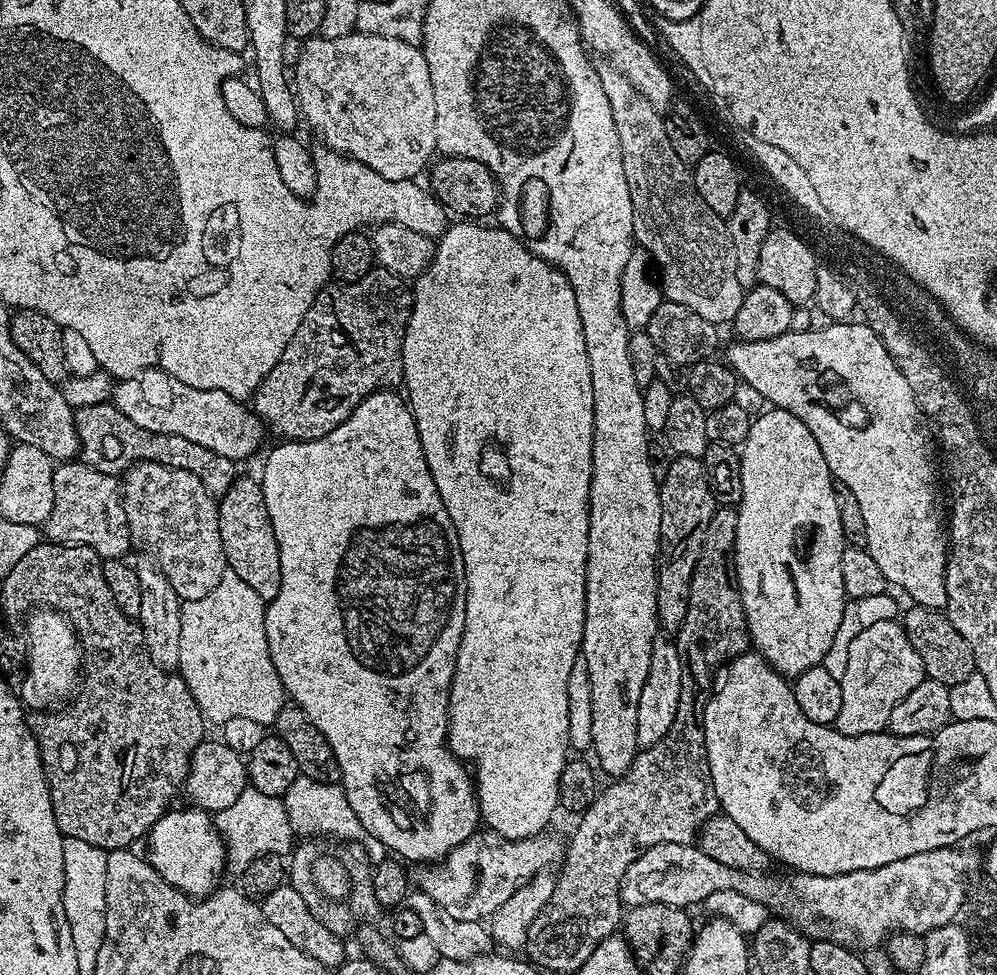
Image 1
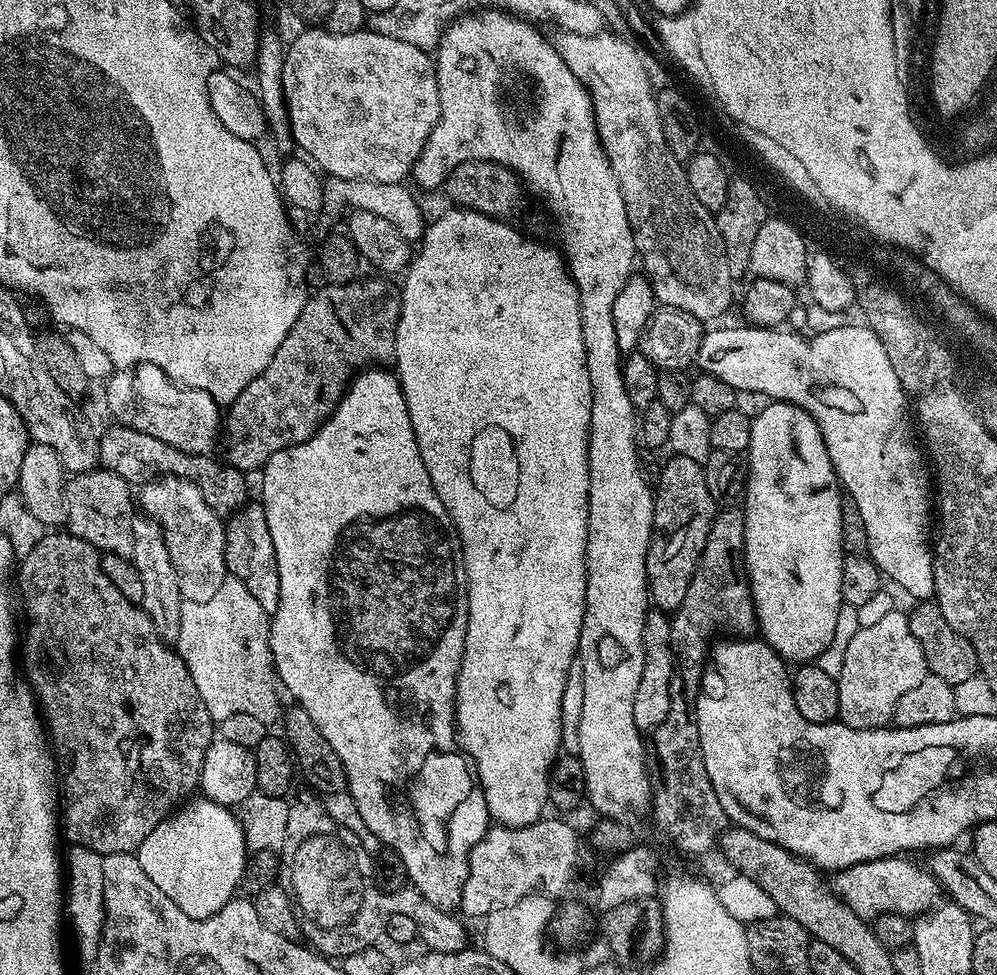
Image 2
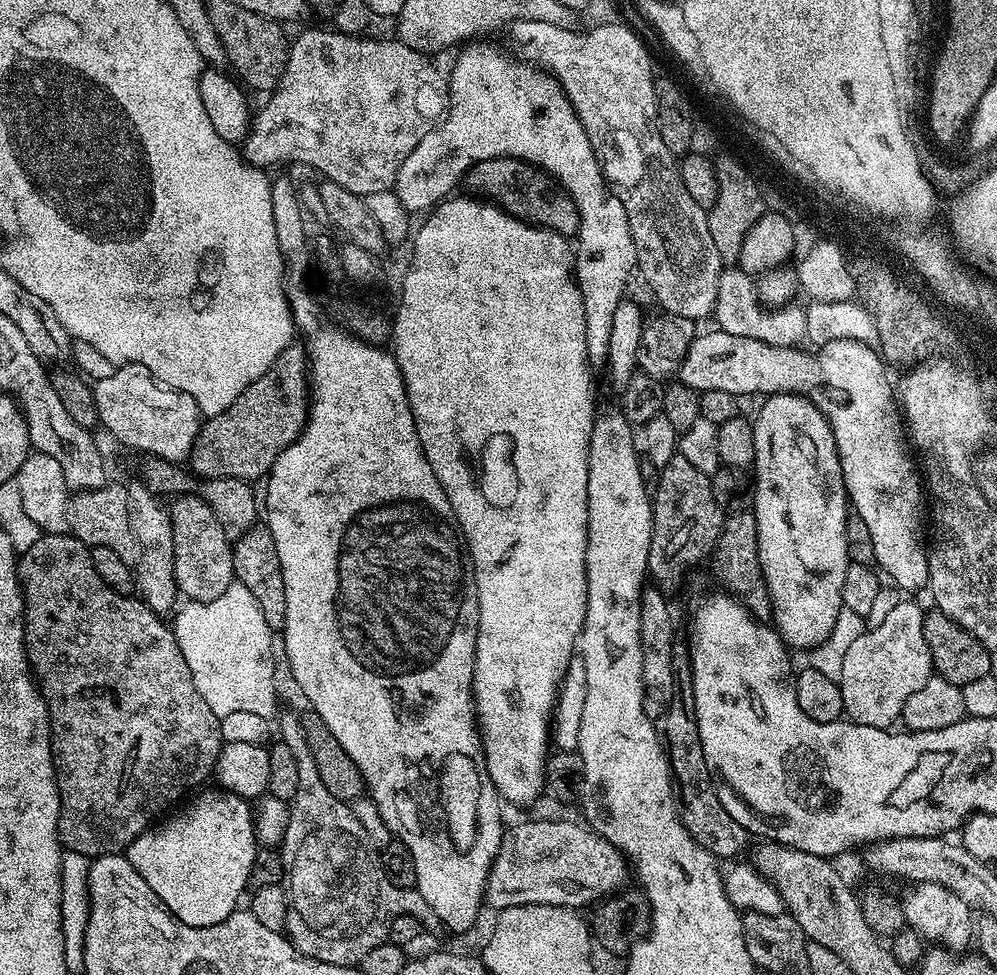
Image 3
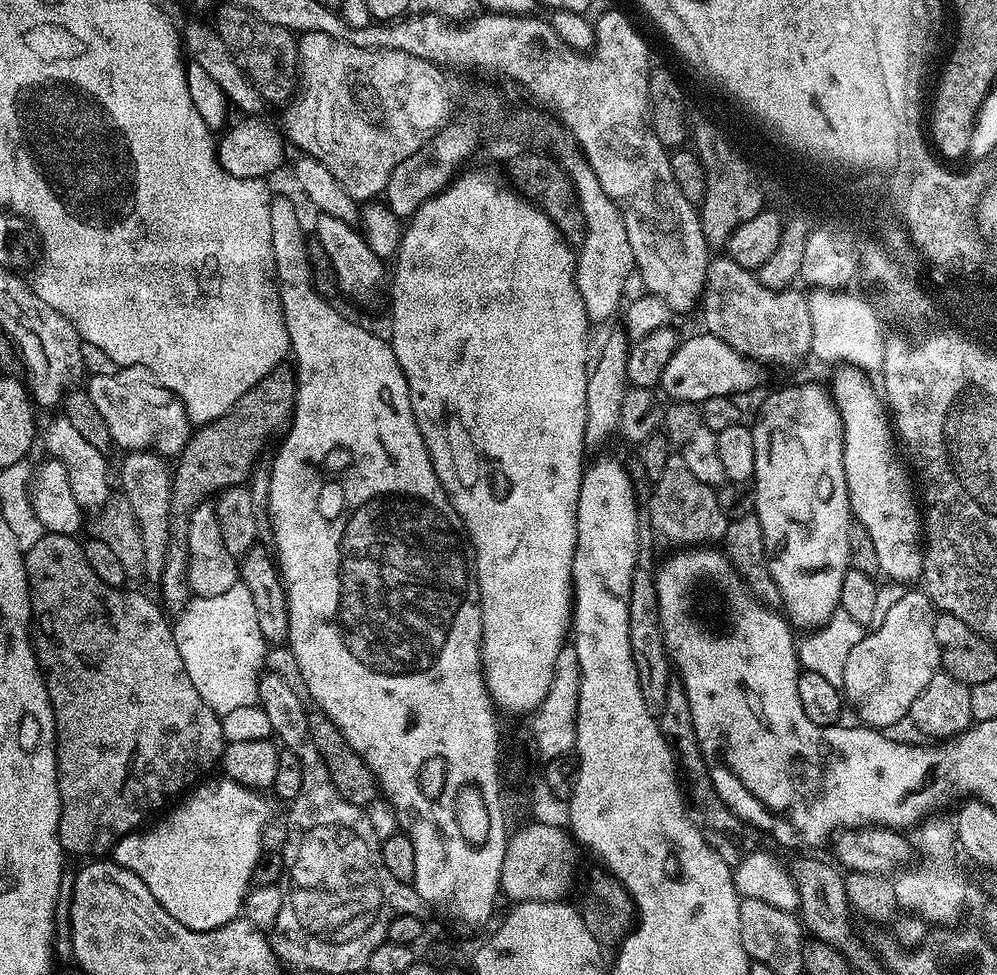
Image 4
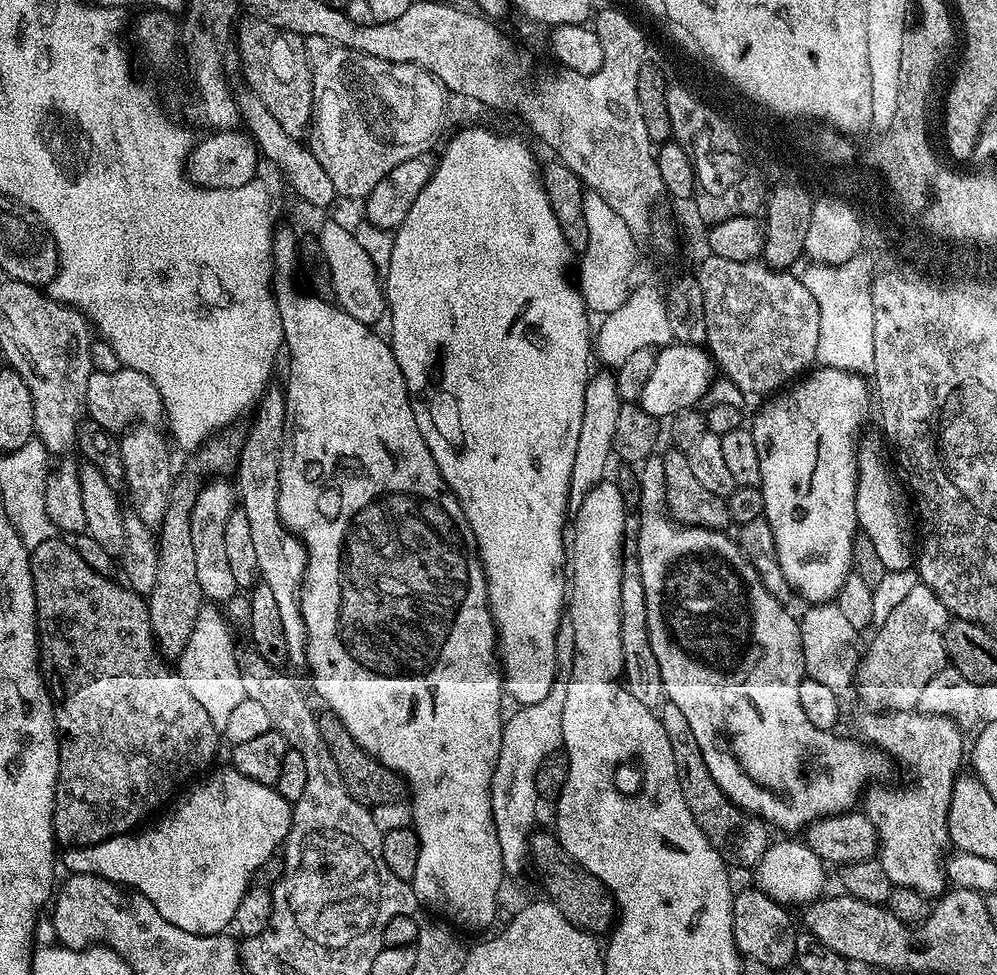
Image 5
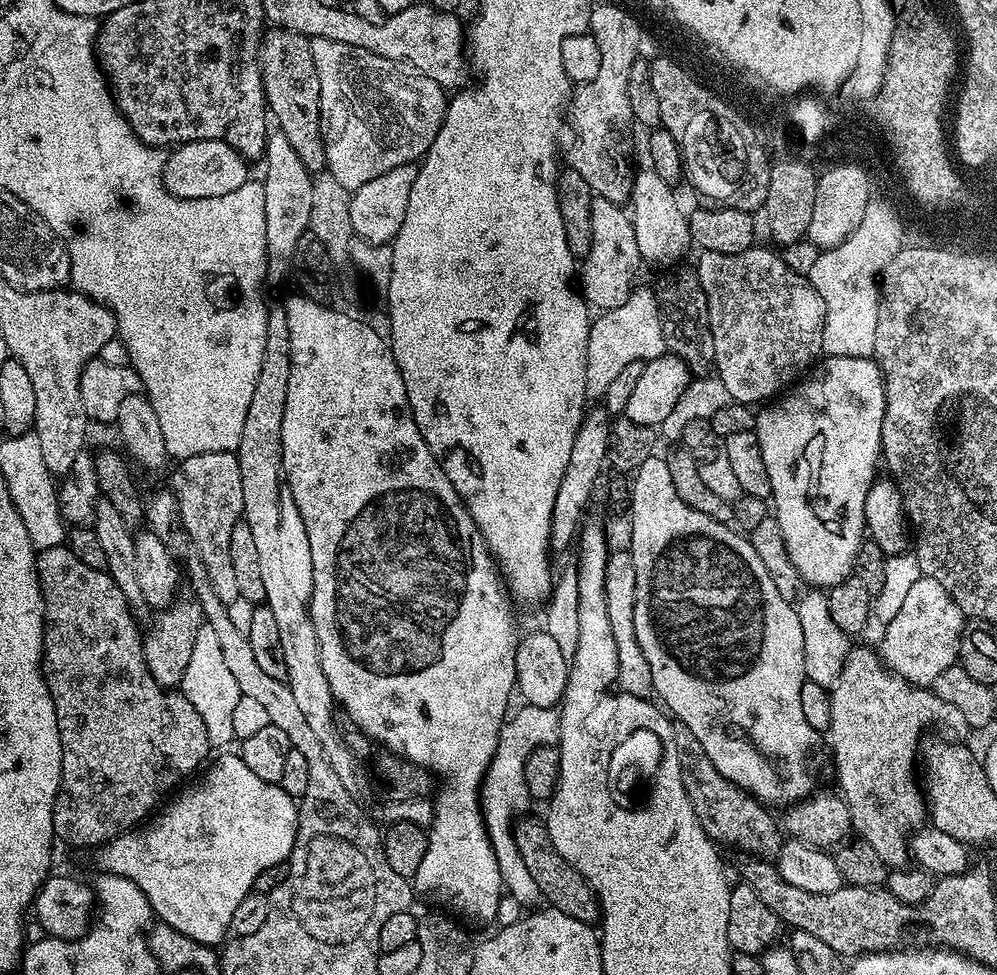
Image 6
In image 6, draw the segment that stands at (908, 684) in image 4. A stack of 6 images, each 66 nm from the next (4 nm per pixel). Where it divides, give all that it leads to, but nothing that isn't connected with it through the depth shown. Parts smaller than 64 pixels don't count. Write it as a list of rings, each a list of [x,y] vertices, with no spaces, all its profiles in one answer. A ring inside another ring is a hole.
[[[922,576],[908,592],[898,614],[883,625],[884,637],[878,643],[881,660],[892,672],[896,672],[909,684],[930,686],[951,664],[957,663],[960,654],[960,635],[966,617],[950,598],[950,594],[934,578]]]

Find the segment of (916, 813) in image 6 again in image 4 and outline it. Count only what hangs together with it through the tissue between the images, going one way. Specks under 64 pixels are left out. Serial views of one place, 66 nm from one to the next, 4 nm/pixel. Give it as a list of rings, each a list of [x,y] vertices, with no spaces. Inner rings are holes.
[[[933,814],[915,829],[914,848],[920,851],[920,864],[905,866],[891,877],[897,905],[901,909],[911,910],[932,926],[948,926],[960,916],[964,908],[964,895],[968,888],[962,877],[956,873],[956,864],[952,861],[954,852],[954,824],[944,814]]]

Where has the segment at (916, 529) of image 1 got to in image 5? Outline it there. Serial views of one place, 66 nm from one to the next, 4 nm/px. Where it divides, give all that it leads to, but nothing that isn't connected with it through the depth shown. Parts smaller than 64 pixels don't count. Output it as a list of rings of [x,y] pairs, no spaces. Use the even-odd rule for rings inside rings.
[[[681,344],[661,347],[656,352],[654,370],[650,370],[650,378],[646,386],[642,386],[639,406],[657,418],[671,418],[677,412],[691,409],[700,398],[707,397],[709,389],[713,387],[712,370],[714,361],[707,351],[698,344]],[[868,440],[865,444],[863,441],[856,453],[856,522],[859,531],[865,532],[870,542],[874,542],[874,547],[882,557],[884,571],[906,572],[914,564],[914,532],[908,529],[910,500],[901,481],[892,477],[880,453],[881,441],[877,440]]]

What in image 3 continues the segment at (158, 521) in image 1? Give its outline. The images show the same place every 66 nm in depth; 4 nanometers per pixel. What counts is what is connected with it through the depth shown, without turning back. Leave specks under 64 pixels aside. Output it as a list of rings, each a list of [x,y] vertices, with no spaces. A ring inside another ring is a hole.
[[[180,494],[170,504],[174,530],[174,574],[177,589],[187,599],[210,602],[234,583],[236,571],[232,557],[233,541],[226,538],[224,527],[214,518],[214,510],[199,495]]]

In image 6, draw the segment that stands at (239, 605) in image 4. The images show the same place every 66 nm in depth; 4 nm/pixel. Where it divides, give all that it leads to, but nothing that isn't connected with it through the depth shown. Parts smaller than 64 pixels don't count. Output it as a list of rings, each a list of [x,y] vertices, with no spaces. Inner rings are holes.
[[[204,626],[198,630],[190,662],[186,665],[178,688],[190,702],[190,706],[198,710],[202,723],[206,726],[209,745],[228,744],[236,740],[233,725],[234,705],[241,694],[238,682],[234,682],[234,674],[230,674],[230,669],[222,659],[222,650],[218,650],[218,637],[212,628]]]

